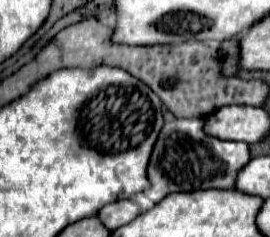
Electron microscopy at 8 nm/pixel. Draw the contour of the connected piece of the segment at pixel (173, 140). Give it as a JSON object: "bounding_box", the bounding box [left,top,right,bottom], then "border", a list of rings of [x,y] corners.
{"bounding_box":[145,119,251,203],"border":[[[175,119],[165,123],[159,139],[155,143],[151,161],[149,161],[149,181],[151,187],[145,195],[159,203],[169,193],[189,193],[199,189],[233,189],[235,177],[251,159],[247,143],[221,141],[213,135],[207,135],[203,129],[203,119]]]}

